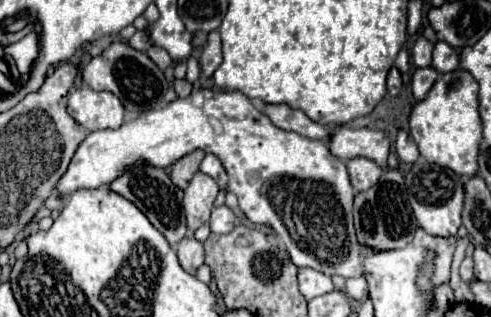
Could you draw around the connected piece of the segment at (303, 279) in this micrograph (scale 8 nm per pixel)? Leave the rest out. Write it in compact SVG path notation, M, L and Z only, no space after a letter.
M300 268L298 282L300 282L300 292L304 294L306 300L312 300L316 296L328 294L334 288L330 276L322 274L318 270L312 270L312 268Z

